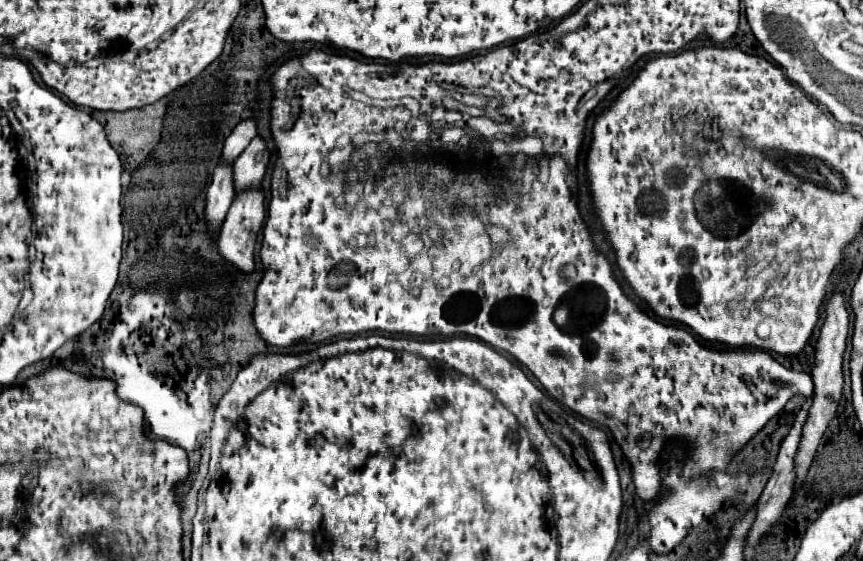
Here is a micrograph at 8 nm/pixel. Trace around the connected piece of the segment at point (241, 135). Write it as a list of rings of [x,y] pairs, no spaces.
[[[247,117],[247,119],[239,121],[237,127],[231,131],[231,135],[225,139],[221,159],[227,163],[235,161],[243,153],[243,149],[251,143],[251,139],[255,135],[257,135],[257,119],[255,117]]]

